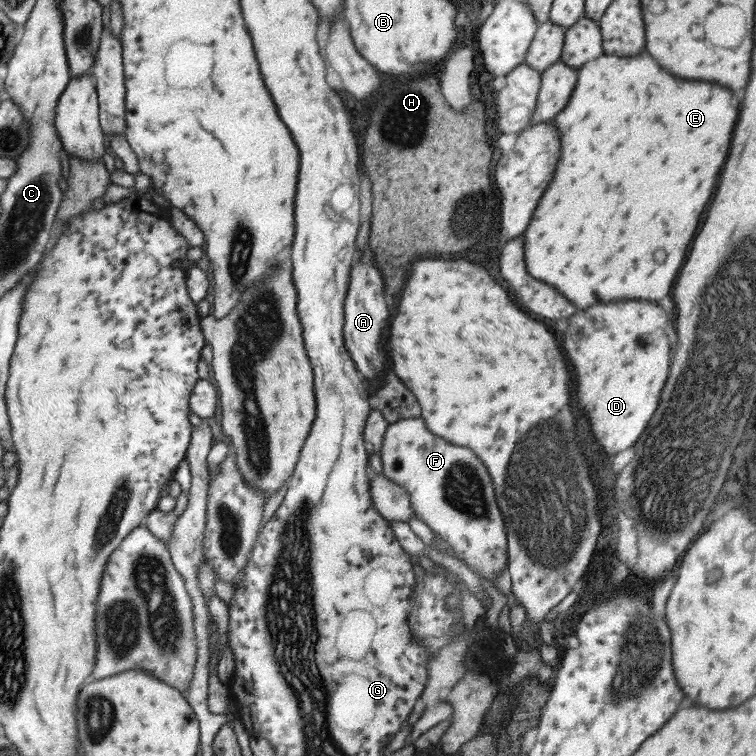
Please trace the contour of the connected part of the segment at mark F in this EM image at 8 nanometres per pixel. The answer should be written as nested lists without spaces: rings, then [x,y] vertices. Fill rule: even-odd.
[[[419,416],[397,420],[387,425],[381,441],[379,457],[383,476],[407,492],[416,518],[423,521],[435,535],[443,539],[455,552],[453,553],[455,557],[467,568],[475,574],[479,573],[493,585],[495,575],[501,569],[507,568],[507,544],[492,482],[478,456],[467,447],[451,444],[429,432]]]

